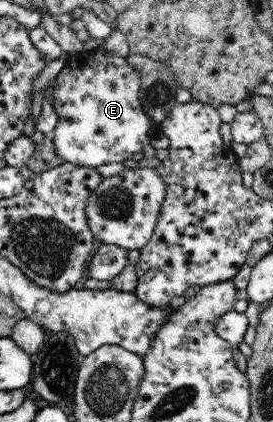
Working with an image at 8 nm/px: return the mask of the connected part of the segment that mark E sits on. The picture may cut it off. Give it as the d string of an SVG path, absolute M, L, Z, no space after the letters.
M98 46L91 51L72 52L61 72L48 85L53 96L53 109L57 114L57 125L51 135L55 152L65 162L80 167L97 168L107 163L123 163L130 158L142 155L147 144L152 144L159 131L159 125L150 121L139 101L141 78L126 58L117 57Z

